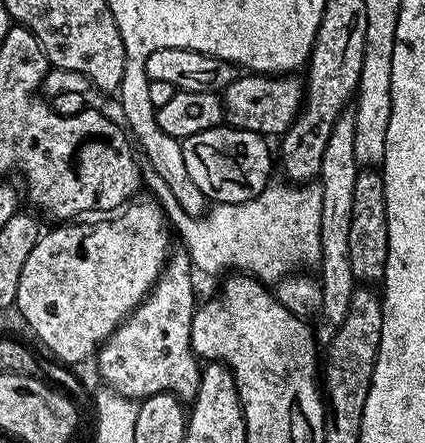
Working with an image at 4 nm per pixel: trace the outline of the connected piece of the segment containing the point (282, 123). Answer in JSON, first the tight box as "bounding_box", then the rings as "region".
{"bounding_box":[224,73,304,137],"region":[[[242,73],[228,85],[224,92],[225,122],[242,131],[251,131],[263,137],[280,137],[290,128],[302,109],[304,83],[297,74],[259,75]]]}

